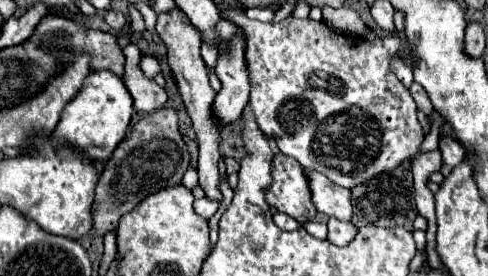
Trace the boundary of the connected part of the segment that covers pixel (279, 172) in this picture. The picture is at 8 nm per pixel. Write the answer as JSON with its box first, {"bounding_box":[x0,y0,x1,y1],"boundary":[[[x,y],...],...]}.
{"bounding_box":[265,138,317,224],"boundary":[[[267,138],[267,142],[273,150],[273,160],[271,160],[273,182],[265,190],[265,200],[269,206],[305,224],[317,216],[317,210],[311,202],[311,190],[307,186],[307,174],[295,158],[283,156],[279,148],[275,148],[273,138]]]}

